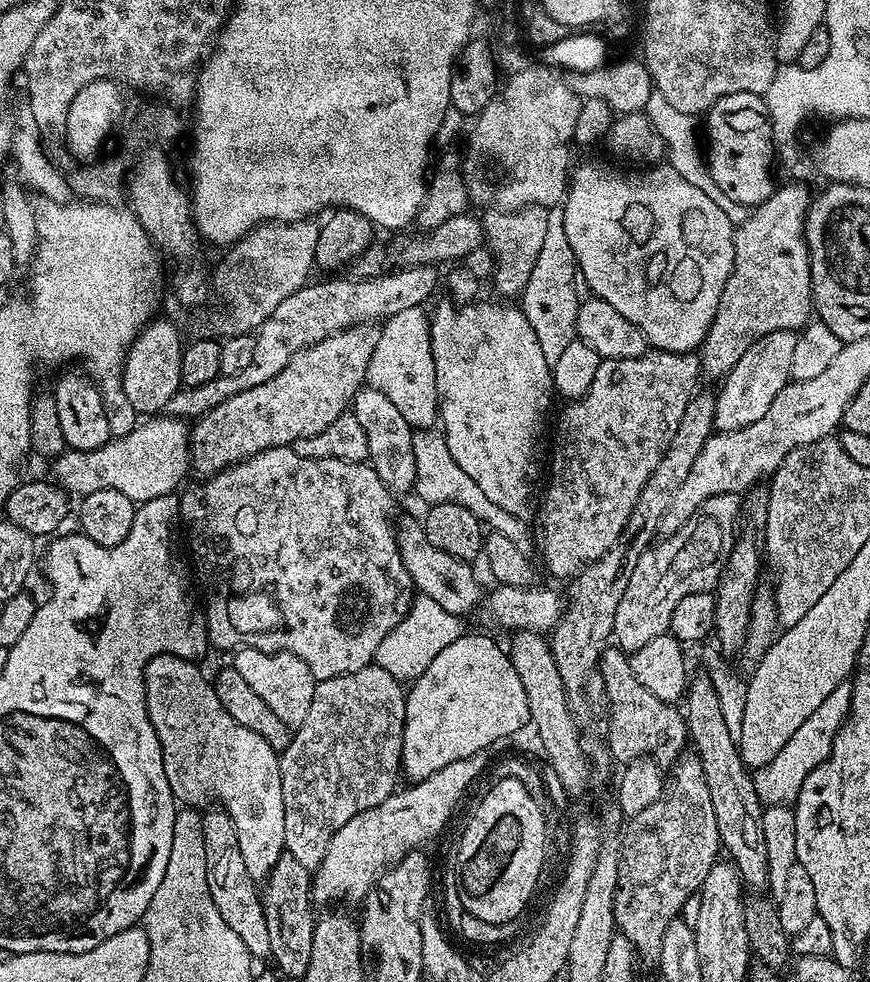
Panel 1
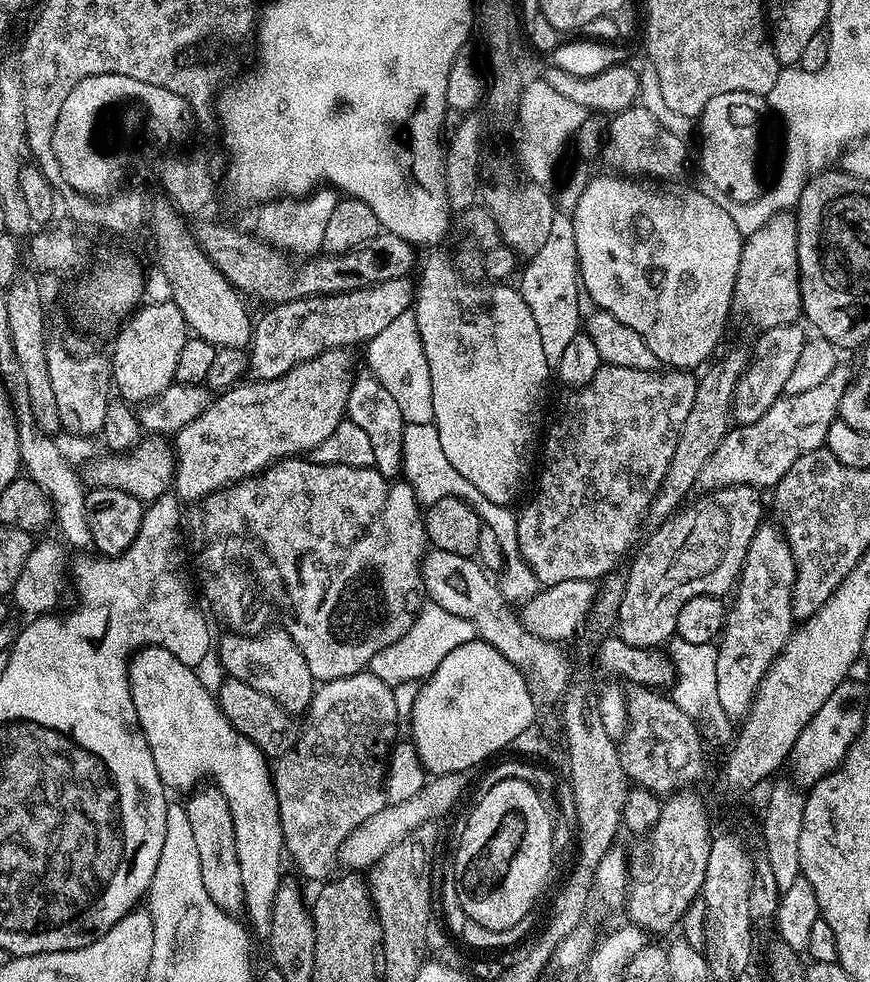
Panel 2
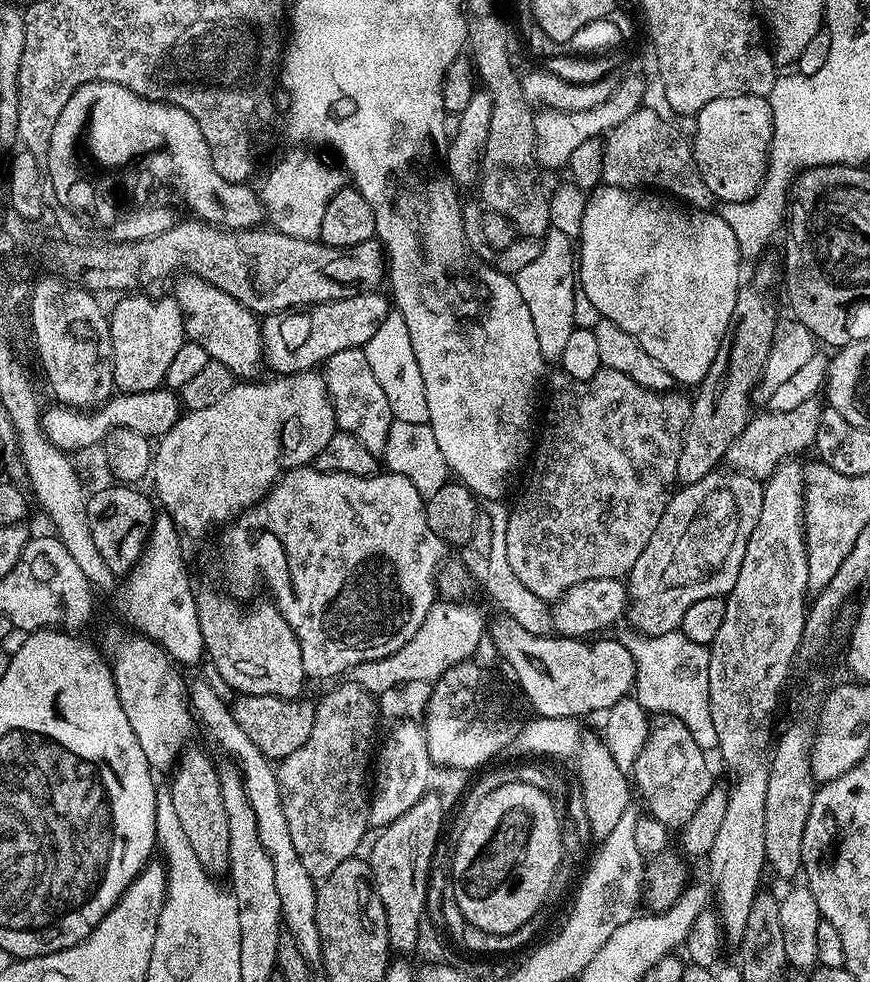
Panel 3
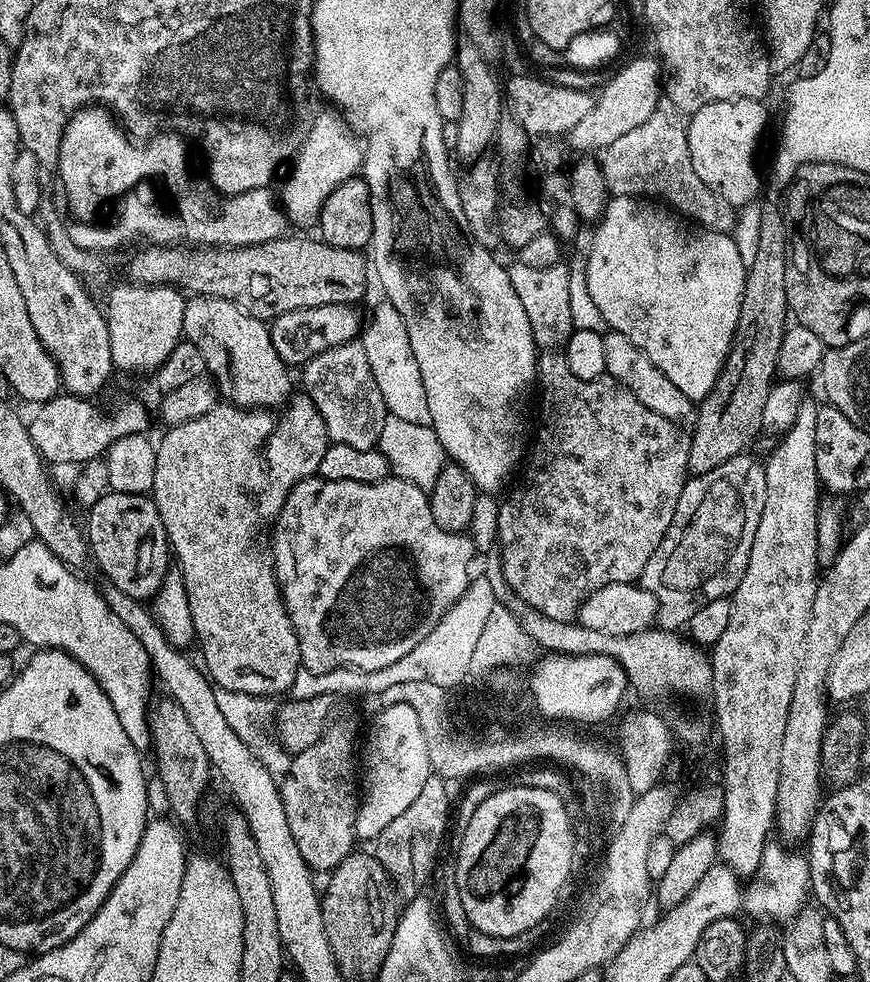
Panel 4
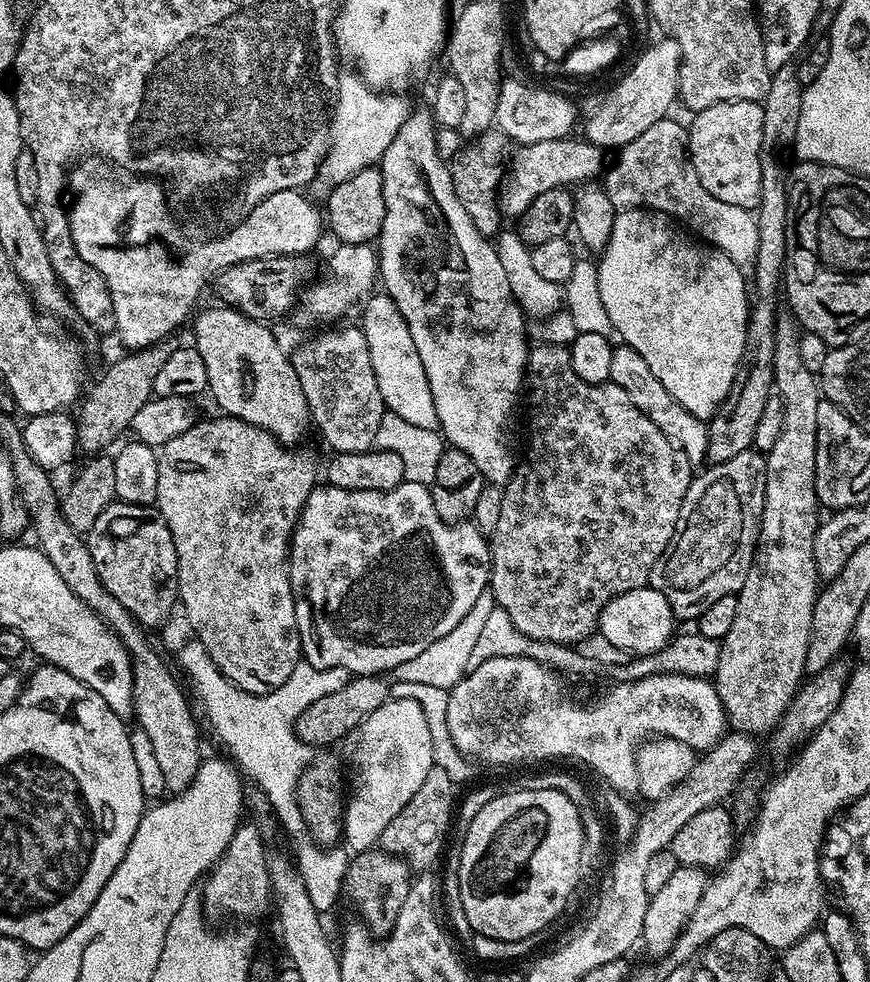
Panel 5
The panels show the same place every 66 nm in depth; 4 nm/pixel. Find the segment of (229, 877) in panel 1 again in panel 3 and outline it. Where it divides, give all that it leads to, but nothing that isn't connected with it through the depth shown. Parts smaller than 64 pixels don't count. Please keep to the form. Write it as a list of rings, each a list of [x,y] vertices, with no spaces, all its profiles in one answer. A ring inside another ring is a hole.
[[[185,747],[180,753],[171,773],[174,811],[178,814],[186,838],[190,838],[190,846],[198,862],[202,862],[202,866],[213,878],[220,878],[227,873],[230,862],[230,822],[226,818],[226,806],[222,802],[220,773],[217,765],[212,765],[211,758],[202,749],[192,747]]]

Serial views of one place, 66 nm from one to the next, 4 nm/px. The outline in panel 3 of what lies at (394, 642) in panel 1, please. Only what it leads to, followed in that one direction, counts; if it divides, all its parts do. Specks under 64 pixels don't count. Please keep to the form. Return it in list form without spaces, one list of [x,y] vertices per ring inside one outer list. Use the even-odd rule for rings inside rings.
[[[441,599],[432,605],[426,622],[418,628],[418,634],[394,654],[371,660],[353,668],[350,676],[357,684],[369,690],[383,690],[402,686],[406,681],[429,680],[435,682],[451,667],[471,661],[476,655],[479,642],[486,637],[486,616],[476,604],[459,600]]]

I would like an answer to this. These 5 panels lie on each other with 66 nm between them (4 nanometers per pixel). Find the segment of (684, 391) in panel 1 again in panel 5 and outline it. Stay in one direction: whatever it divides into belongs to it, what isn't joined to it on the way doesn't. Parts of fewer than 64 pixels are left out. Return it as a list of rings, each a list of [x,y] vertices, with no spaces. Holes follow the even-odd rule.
[[[537,343],[528,353],[526,369],[526,400],[532,403],[532,425],[528,428],[528,461],[521,463],[503,485],[502,512],[498,526],[490,535],[490,551],[492,553],[492,571],[490,573],[490,591],[495,607],[501,608],[510,616],[510,621],[522,634],[530,639],[542,642],[560,643],[575,646],[597,631],[600,612],[608,600],[618,594],[626,594],[626,590],[643,588],[648,584],[648,575],[652,572],[654,562],[666,550],[670,538],[678,522],[678,510],[682,510],[682,502],[686,498],[686,490],[692,484],[694,466],[686,458],[686,454],[672,443],[634,402],[630,402],[630,394],[622,390],[622,386],[611,382],[603,384],[587,384],[574,374],[572,363],[568,360],[568,348],[563,344]]]

